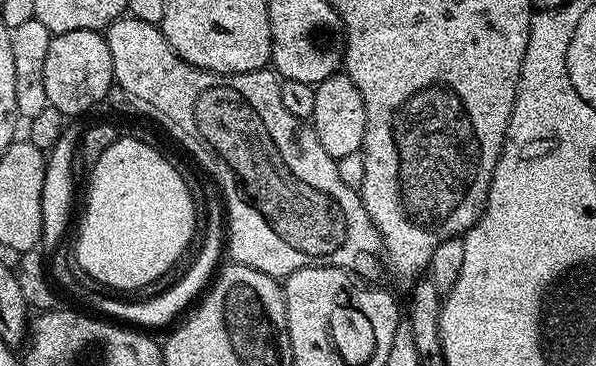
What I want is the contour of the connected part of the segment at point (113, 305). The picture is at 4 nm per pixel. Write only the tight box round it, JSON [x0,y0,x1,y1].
[47,226,224,328]

